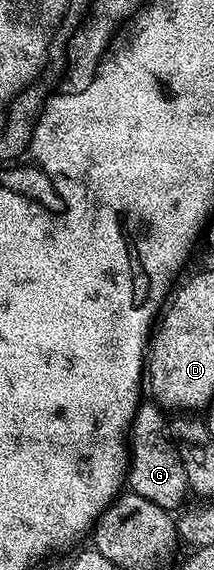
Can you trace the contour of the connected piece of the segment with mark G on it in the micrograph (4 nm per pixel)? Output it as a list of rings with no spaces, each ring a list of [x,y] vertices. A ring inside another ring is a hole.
[[[142,400],[133,416],[131,426],[131,452],[127,485],[132,492],[159,503],[159,507],[177,511],[186,504],[185,493],[190,492],[187,471],[183,471],[183,459],[177,450],[177,441],[171,436],[170,426],[165,425],[166,410],[152,400]]]

